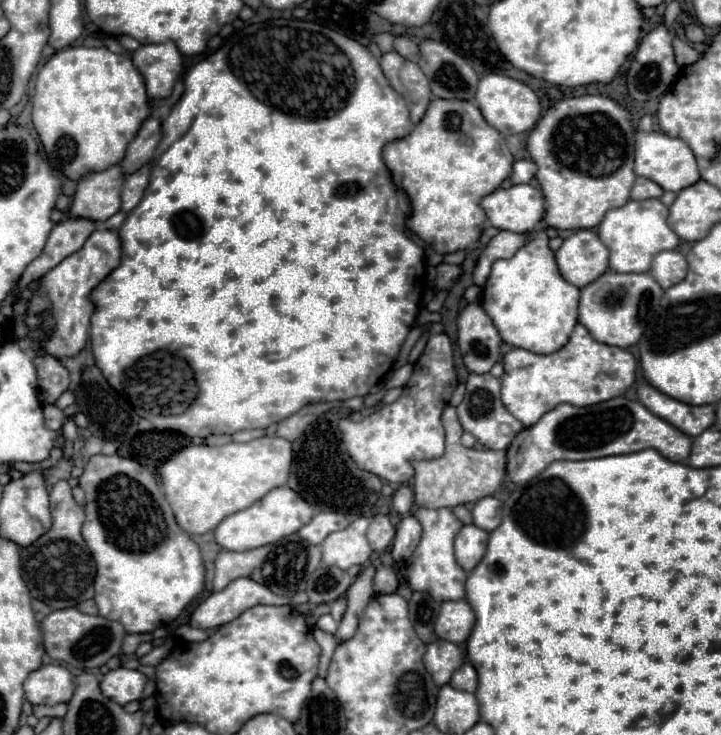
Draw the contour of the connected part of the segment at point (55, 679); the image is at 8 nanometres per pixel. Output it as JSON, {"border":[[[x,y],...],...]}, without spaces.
{"border":[[[42,665],[24,681],[24,693],[32,705],[68,703],[74,693],[72,673],[62,665]]]}

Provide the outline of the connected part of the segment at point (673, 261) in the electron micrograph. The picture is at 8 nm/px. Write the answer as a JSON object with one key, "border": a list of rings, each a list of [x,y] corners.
{"border":[[[662,251],[654,257],[650,275],[658,281],[660,287],[668,289],[686,277],[686,269],[686,257],[680,251]]]}

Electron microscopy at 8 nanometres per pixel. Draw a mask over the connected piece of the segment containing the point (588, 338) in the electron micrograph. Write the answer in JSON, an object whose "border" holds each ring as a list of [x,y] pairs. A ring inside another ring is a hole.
{"border":[[[582,323],[574,327],[570,341],[560,351],[552,355],[536,355],[526,349],[512,349],[504,355],[502,363],[502,403],[524,427],[534,425],[544,413],[560,403],[586,407],[608,401],[608,397],[618,397],[632,387],[636,375],[636,359],[632,353],[596,341]]]}

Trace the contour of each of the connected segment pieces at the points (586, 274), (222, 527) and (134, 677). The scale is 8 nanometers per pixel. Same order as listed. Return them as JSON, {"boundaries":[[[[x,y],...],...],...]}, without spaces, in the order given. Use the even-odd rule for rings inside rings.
{"boundaries":[[[[590,229],[574,231],[556,251],[560,275],[578,289],[596,281],[608,269],[608,249]]],[[[278,487],[266,493],[256,505],[228,515],[214,531],[216,543],[226,549],[226,551],[244,551],[244,549],[254,549],[260,545],[268,545],[272,541],[278,541],[282,537],[288,537],[296,533],[300,527],[304,527],[312,519],[312,507],[290,487]]],[[[118,667],[104,675],[100,689],[108,699],[116,701],[118,705],[126,705],[126,703],[142,697],[146,681],[148,681],[146,675],[140,673],[138,669]]]]}

